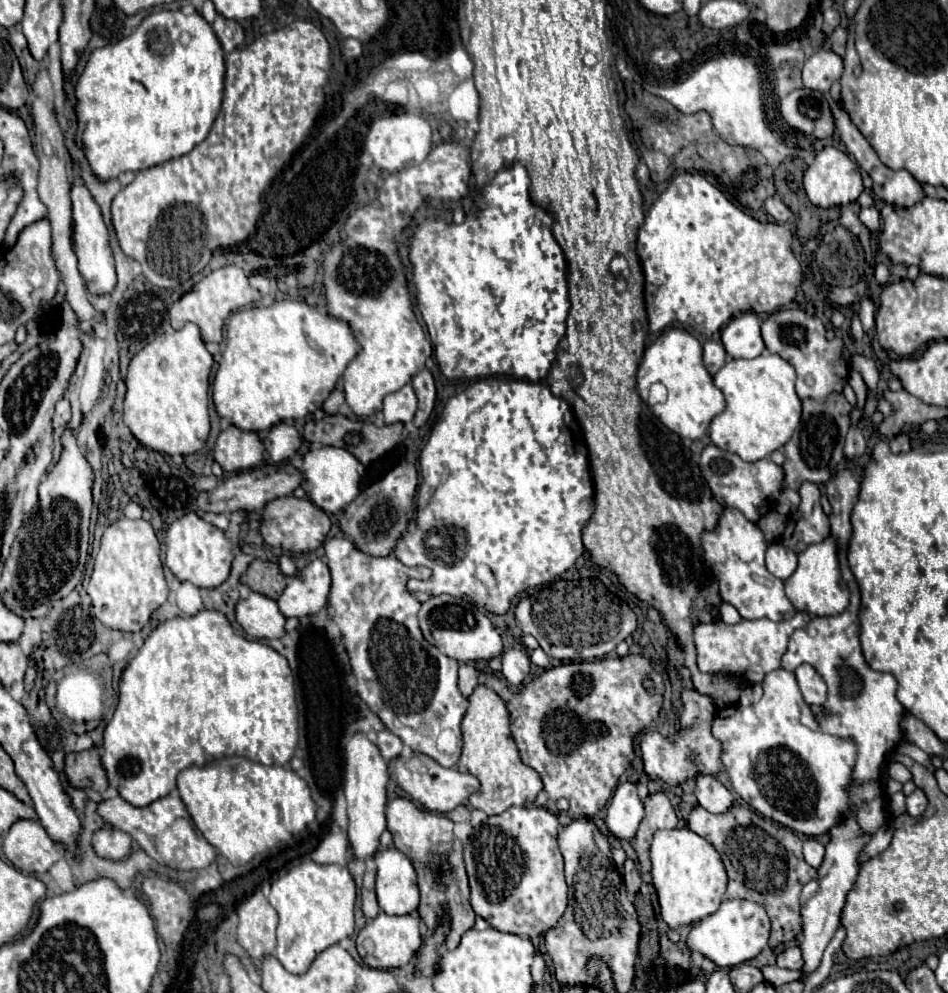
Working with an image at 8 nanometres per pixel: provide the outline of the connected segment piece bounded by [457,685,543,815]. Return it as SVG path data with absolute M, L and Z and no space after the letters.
M477 685L469 697L469 709L463 717L463 753L459 759L459 771L471 773L479 779L481 787L469 797L473 809L481 809L487 815L499 815L513 805L529 807L543 791L539 775L519 759L517 745L509 729L509 713L505 701L489 687Z

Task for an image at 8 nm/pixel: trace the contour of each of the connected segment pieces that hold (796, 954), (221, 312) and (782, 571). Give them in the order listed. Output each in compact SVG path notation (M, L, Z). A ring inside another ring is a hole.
M789 947L783 953L777 955L777 967L785 967L791 971L799 971L803 967L803 959L801 959L801 951L799 947Z
M227 265L227 267L211 271L189 293L185 293L179 301L175 301L169 309L169 319L171 319L173 329L181 329L187 321L191 321L191 323L199 325L205 343L209 343L209 341L219 343L221 331L223 331L225 319L229 317L229 313L239 307L245 307L245 305L259 305L259 301L261 301L261 293L249 285L243 269L235 267L235 265Z
M771 543L767 547L767 569L779 577L787 579L797 567L797 553L781 543Z

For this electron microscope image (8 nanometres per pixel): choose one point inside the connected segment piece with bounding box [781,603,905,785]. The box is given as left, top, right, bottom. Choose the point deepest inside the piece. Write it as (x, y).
(861, 705)

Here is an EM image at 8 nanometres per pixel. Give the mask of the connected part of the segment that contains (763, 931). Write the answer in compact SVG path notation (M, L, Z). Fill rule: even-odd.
M727 899L713 915L701 919L691 927L687 947L711 959L719 969L731 969L761 953L761 949L767 945L769 929L769 917L761 905L743 899Z

